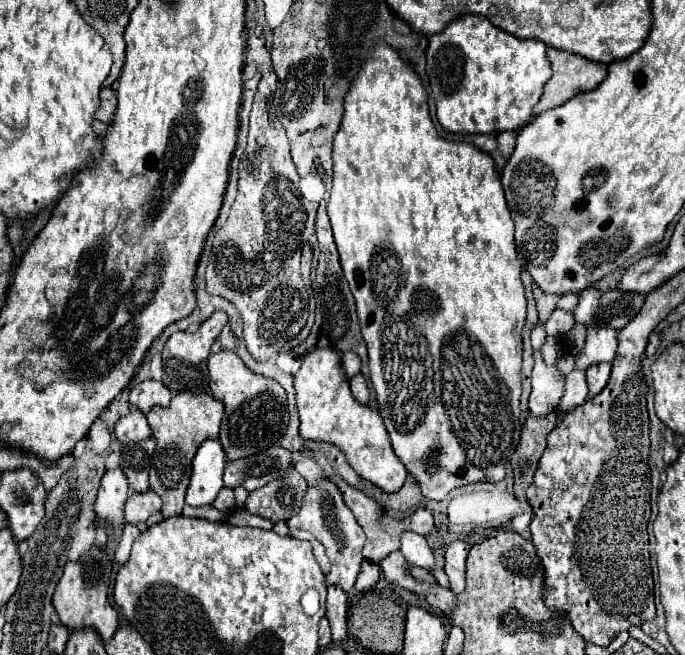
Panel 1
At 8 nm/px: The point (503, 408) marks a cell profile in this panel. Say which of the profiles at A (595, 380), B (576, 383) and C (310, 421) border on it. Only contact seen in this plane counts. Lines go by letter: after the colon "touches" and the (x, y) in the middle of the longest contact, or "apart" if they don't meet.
A: apart
B: apart
C: touches (391, 441)

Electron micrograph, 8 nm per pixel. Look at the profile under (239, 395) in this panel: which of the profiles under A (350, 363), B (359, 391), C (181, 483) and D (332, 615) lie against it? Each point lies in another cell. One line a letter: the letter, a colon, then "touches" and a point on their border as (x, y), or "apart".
A: apart
B: apart
C: touches (223, 411)
D: apart

